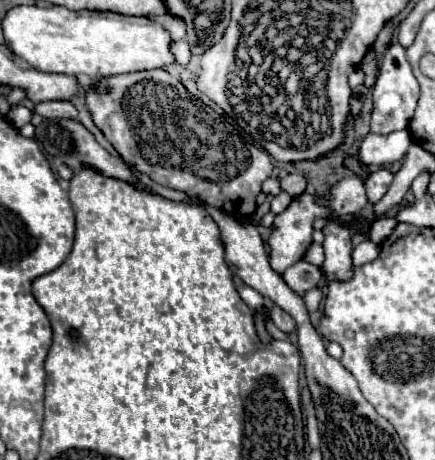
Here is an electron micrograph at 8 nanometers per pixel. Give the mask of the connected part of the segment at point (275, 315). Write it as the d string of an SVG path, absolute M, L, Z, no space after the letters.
M273 306L273 308L271 308L271 320L273 320L273 324L275 324L279 330L283 330L283 332L287 332L287 334L295 330L293 318L291 318L285 310L281 310L279 306Z

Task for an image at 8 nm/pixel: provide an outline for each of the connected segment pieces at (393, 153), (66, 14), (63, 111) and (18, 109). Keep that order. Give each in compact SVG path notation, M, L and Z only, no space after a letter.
M407 130L391 134L369 134L359 146L359 160L367 166L387 166L401 160L411 146Z
M15 6L5 14L1 28L5 46L17 58L41 72L107 78L125 72L163 68L175 62L169 52L169 32L145 16L95 10L73 12L63 6Z
M55 100L55 102L39 102L35 110L37 110L39 116L47 119L78 119L78 111L75 110L75 106L71 102L61 102L61 100Z
M13 106L11 112L9 112L9 122L15 128L21 128L23 124L31 122L31 116L33 116L33 112L29 108L25 108L25 106Z

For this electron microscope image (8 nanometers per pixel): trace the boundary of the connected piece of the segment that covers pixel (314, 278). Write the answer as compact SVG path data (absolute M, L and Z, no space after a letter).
M299 260L297 264L289 266L289 268L281 274L281 278L287 282L287 286L289 286L295 294L303 296L307 290L311 290L311 288L315 288L315 286L319 284L319 280L321 280L321 270L319 270L317 266L313 266L313 264L309 264L309 262L305 262L305 260Z

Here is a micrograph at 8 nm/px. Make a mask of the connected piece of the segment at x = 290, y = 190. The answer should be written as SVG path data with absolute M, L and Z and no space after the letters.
M287 174L285 178L281 178L281 188L283 188L291 198L295 198L295 196L299 196L299 194L305 192L307 180L305 180L305 176L301 176L301 174Z

